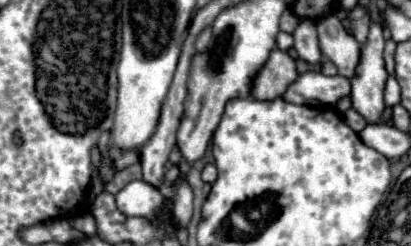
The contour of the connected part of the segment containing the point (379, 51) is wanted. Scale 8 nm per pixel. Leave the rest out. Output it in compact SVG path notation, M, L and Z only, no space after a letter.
M372 23L368 41L362 45L360 63L356 67L352 81L354 103L352 107L366 117L368 123L380 123L384 111L384 85L386 85L386 67L384 67L384 35L382 25Z

